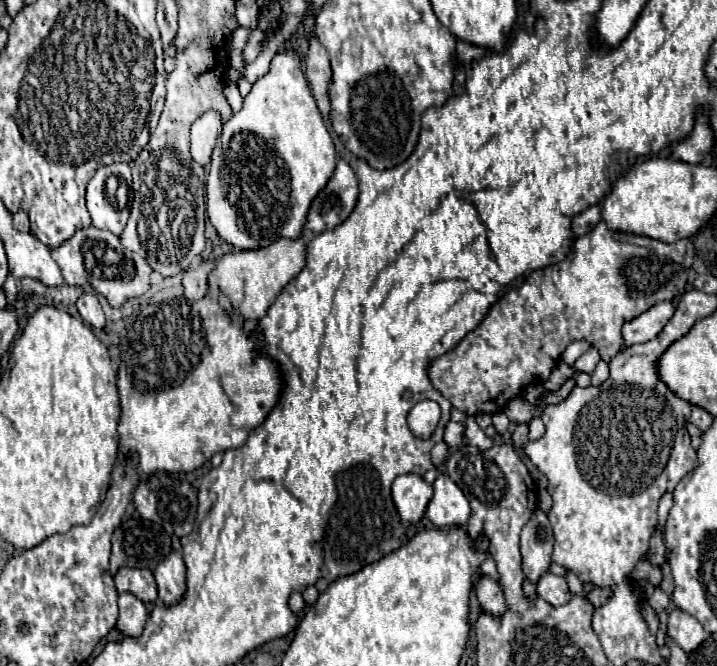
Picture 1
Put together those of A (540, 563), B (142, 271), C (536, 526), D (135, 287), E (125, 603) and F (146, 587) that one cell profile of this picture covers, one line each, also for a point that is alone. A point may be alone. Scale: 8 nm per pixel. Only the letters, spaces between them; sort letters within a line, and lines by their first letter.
A C
B D
E
F

